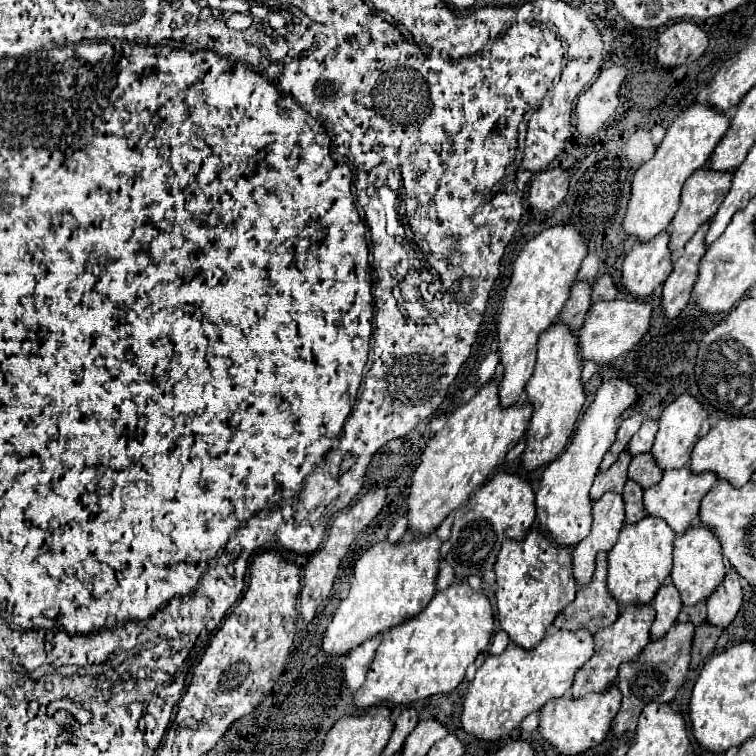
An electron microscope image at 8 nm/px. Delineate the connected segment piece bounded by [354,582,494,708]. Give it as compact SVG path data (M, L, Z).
M466 582L450 584L432 598L416 620L408 620L408 624L400 624L400 628L392 628L382 636L366 682L354 694L354 706L406 706L434 694L452 692L464 680L466 668L486 650L492 628L494 616L486 594L482 590L472 592Z

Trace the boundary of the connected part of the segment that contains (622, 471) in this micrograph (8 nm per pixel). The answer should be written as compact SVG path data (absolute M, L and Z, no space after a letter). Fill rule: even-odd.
M622 452L618 456L618 460L606 470L606 472L600 472L592 484L592 490L590 490L590 500L598 500L602 494L606 492L616 492L620 494L628 476L626 476L626 470L628 470L628 464L630 464L630 456L628 452Z

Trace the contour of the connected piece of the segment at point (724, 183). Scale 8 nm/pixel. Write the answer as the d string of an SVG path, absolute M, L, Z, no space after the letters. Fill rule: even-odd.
M708 168L696 170L686 180L686 184L682 186L682 192L680 192L680 206L672 218L670 228L668 228L668 234L670 234L670 246L668 248L672 254L676 250L684 248L684 244L692 238L692 234L700 228L700 224L708 222L716 214L720 200L724 200L724 192L728 192L728 180L732 180L730 172L710 172Z

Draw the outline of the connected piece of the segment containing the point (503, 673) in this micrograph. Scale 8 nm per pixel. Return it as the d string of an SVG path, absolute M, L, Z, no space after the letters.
M554 630L536 648L520 650L516 644L500 656L488 656L478 668L474 682L468 686L462 712L462 728L482 742L496 742L508 736L528 714L538 712L548 700L568 696L572 676L592 656L592 634Z

